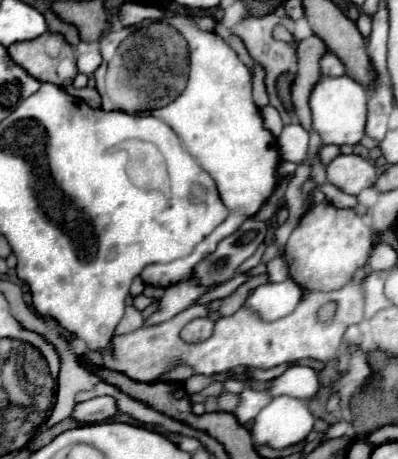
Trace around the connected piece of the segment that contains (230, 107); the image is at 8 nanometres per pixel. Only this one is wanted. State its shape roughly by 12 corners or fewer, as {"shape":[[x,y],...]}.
{"shape":[[194,18],[186,90],[162,118],[214,178],[228,218],[192,254],[146,266],[172,286],[278,186],[278,142],[238,54]]}

